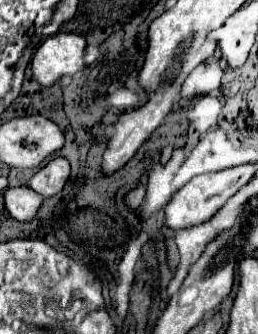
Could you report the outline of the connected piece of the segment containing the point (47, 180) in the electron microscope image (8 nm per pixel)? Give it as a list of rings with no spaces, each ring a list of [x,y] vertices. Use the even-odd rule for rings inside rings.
[[[53,158],[47,166],[37,170],[29,180],[29,186],[41,196],[55,196],[63,190],[71,176],[71,166],[65,158]]]

